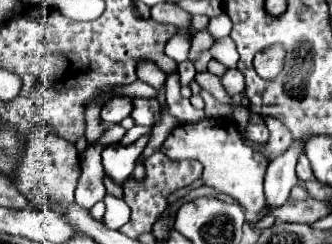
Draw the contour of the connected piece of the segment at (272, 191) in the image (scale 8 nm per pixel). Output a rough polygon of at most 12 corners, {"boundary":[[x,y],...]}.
{"boundary":[[304,140],[272,160],[264,176],[266,208],[262,220],[272,208],[286,204],[296,186],[294,166],[304,152]]}

